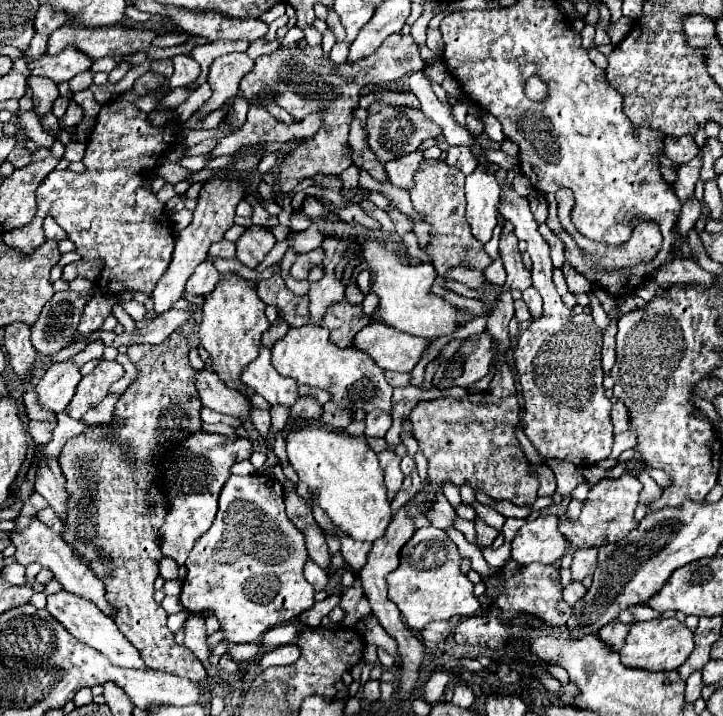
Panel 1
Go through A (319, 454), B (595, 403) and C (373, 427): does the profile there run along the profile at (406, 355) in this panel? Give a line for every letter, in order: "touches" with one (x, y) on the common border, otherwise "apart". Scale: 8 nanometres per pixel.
A: apart
B: apart
C: apart

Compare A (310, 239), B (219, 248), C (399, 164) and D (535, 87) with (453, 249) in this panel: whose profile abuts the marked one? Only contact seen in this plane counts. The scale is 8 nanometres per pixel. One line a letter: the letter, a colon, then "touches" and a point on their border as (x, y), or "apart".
A: apart
B: apart
C: touches (414, 175)
D: apart

